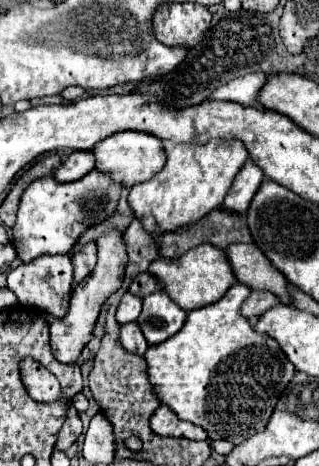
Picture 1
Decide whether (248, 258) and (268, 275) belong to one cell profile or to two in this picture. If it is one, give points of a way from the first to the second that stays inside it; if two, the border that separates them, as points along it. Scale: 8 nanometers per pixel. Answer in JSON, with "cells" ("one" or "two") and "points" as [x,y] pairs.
{"cells":"one","points":[[258,268]]}

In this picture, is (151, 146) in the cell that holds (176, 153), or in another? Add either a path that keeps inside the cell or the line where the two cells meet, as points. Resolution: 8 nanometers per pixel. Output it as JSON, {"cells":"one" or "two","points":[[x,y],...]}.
{"cells":"two","points":[[129,189],[138,182],[149,180],[164,167],[166,153],[164,152],[161,139]]}

